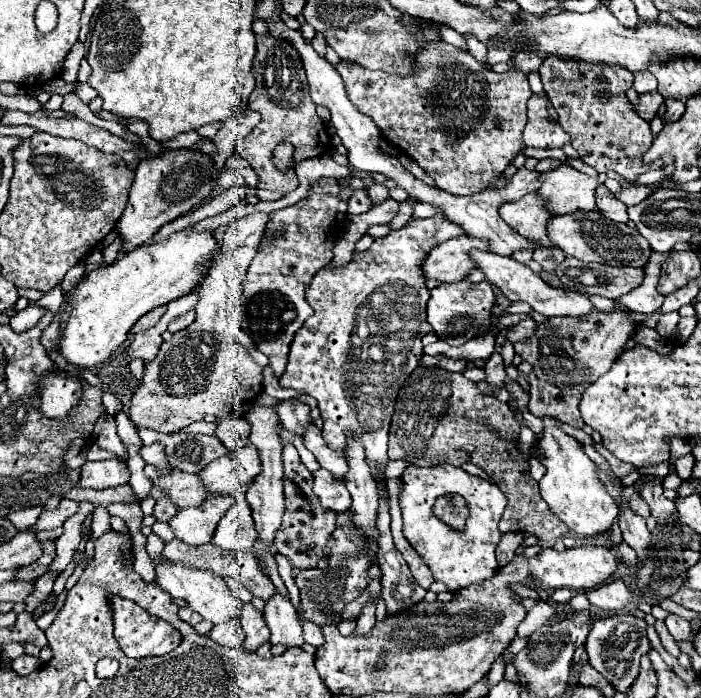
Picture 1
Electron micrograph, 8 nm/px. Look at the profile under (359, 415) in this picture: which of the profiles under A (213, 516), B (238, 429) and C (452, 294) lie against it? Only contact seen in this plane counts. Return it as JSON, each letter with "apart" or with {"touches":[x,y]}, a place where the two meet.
{"A":"apart","B":"apart","C":{"touches":[426,312]}}

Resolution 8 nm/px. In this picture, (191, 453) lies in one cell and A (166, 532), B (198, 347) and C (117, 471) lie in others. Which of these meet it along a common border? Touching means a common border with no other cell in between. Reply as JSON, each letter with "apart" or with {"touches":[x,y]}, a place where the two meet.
{"A":"apart","B":{"touches":[158,431]},"C":"apart"}

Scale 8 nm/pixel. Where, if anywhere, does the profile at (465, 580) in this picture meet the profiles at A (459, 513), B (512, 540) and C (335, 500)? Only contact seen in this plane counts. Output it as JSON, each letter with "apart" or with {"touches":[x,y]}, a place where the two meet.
{"A":{"touches":[443,520]},"B":{"touches":[495,550]},"C":"apart"}

